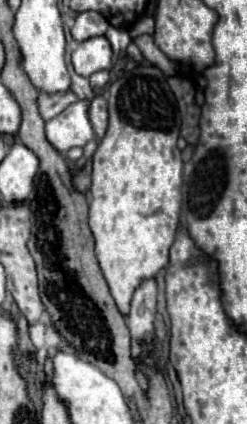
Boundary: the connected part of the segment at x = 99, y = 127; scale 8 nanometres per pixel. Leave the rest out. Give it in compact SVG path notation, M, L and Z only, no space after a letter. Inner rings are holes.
M96 96L92 102L90 102L90 108L88 108L88 114L90 114L90 122L92 122L92 128L94 128L94 134L98 138L104 136L106 132L106 126L108 126L108 110L106 110L106 98L104 96Z

